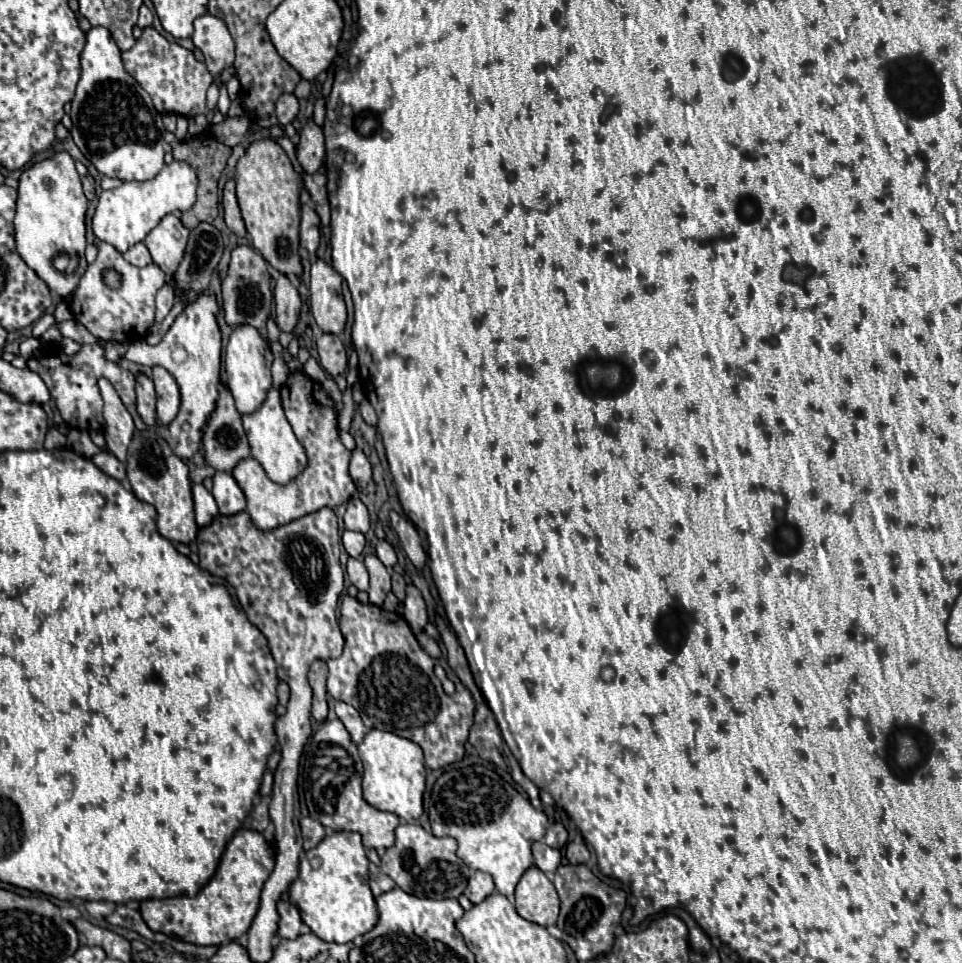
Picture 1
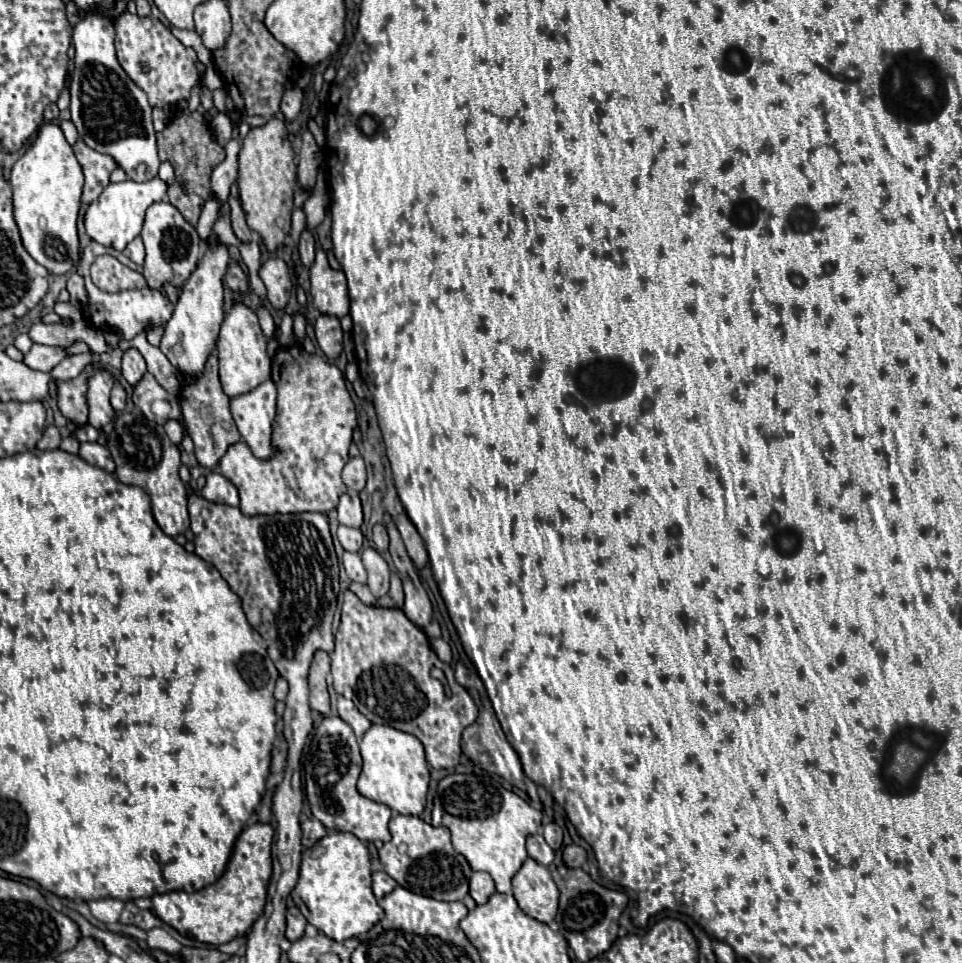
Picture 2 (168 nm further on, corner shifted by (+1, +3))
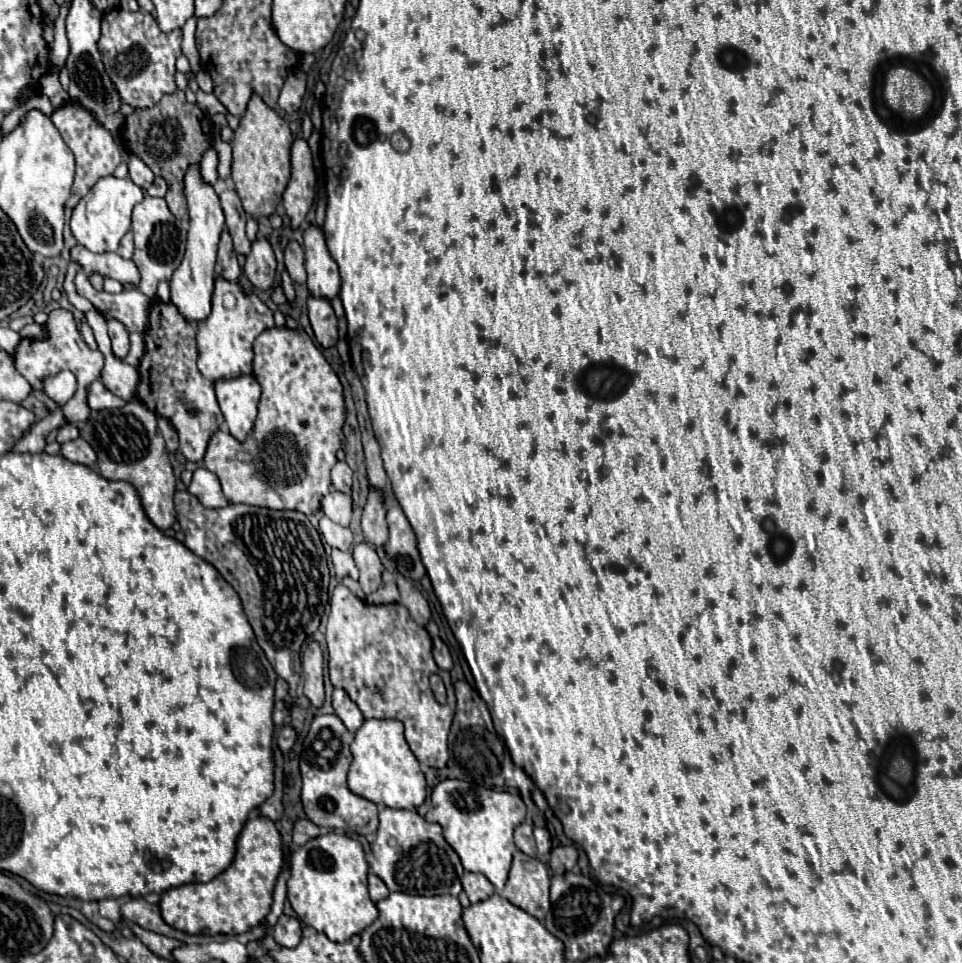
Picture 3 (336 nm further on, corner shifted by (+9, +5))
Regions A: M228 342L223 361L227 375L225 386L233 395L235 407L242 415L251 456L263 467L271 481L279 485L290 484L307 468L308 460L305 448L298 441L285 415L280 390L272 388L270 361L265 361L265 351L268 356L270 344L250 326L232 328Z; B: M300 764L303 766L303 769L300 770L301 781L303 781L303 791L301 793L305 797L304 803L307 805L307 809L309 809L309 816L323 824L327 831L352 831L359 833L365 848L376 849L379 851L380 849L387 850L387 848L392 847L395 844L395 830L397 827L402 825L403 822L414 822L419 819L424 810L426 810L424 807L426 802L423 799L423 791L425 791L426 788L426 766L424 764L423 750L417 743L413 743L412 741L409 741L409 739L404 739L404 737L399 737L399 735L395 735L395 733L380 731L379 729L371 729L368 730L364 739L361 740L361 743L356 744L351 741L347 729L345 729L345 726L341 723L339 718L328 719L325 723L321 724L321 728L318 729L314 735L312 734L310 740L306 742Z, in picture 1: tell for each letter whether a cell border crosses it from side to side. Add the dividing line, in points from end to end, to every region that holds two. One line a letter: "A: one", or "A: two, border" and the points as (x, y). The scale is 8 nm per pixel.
A: two, border (271, 387), (260, 407), (242, 416)
B: two, border (358, 744), (358, 757), (363, 768), (362, 796), (372, 806), (392, 812), (404, 821)

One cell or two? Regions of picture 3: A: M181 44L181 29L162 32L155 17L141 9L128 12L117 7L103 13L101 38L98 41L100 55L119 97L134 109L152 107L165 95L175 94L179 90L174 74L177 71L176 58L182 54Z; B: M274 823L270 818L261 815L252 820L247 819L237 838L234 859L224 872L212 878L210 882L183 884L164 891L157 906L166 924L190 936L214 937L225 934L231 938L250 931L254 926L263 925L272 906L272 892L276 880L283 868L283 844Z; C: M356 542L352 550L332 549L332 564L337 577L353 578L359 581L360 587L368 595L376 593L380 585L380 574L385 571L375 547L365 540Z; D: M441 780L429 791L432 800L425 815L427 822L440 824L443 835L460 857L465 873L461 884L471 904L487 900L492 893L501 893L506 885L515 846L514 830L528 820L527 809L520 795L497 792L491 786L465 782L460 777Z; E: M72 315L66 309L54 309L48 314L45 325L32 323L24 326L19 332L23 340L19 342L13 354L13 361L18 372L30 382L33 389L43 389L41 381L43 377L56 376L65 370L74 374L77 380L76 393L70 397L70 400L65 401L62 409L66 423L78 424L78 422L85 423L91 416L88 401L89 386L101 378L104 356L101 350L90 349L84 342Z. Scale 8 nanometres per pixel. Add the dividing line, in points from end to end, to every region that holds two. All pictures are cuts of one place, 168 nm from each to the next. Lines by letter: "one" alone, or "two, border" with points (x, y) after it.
A: one
B: one
C: two, border (352, 550), (352, 557), (358, 570), (359, 580)
D: two, border (465, 871), (481, 873), (493, 886), (495, 892)
E: two, border (45, 325), (46, 336), (42, 339), (28, 337), (23, 339)

